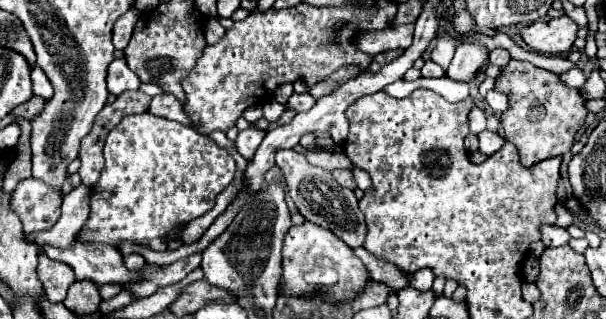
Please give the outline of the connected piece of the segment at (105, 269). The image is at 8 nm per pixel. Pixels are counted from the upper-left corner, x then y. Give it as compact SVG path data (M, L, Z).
M78 243L68 249L54 249L50 245L44 245L42 253L46 253L52 261L62 261L70 265L78 281L88 279L96 285L126 285L126 281L132 281L132 277L136 277L134 271L128 271L124 267L122 253L110 245Z

